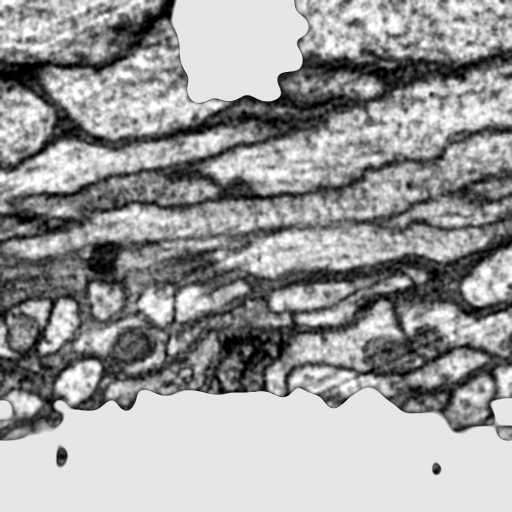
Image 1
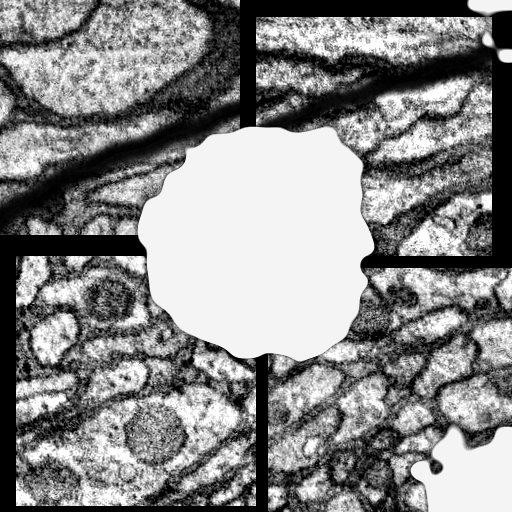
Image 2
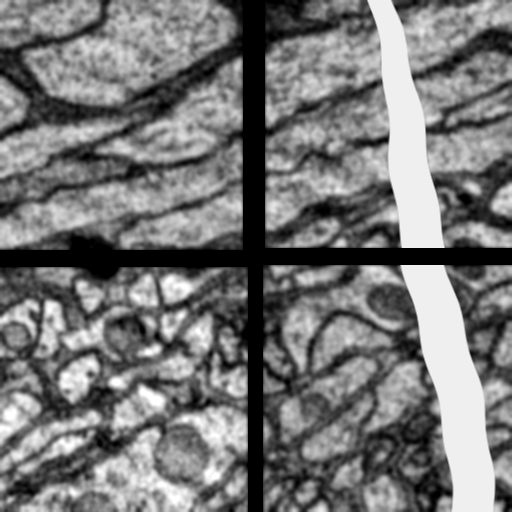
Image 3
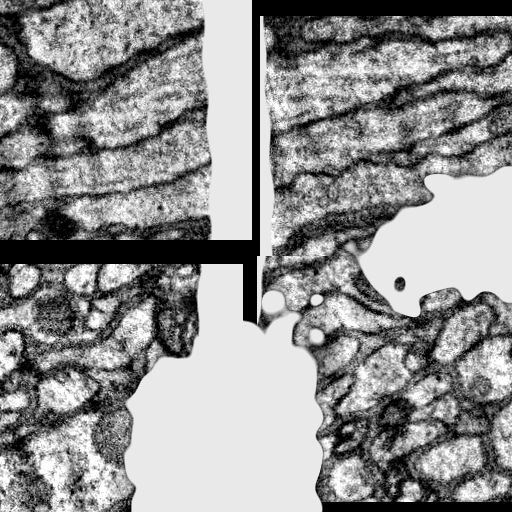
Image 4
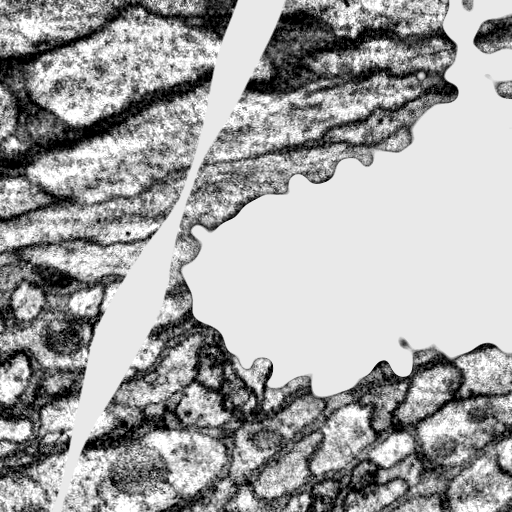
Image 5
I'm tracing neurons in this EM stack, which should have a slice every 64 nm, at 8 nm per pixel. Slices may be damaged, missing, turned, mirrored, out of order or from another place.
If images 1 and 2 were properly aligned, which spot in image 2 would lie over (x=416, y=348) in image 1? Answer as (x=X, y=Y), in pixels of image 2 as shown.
(x=398, y=308)

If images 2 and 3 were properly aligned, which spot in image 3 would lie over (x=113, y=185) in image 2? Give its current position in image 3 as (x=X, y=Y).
(x=154, y=223)

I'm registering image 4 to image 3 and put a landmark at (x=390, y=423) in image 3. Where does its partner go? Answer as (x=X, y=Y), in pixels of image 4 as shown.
(x=371, y=405)

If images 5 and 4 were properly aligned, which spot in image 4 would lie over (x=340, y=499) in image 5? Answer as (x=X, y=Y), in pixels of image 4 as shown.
(x=362, y=440)

